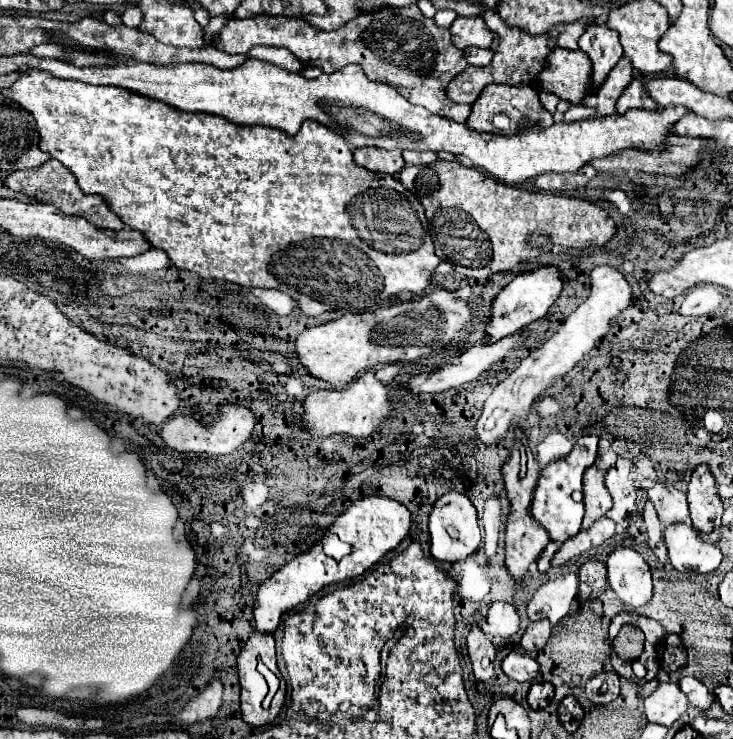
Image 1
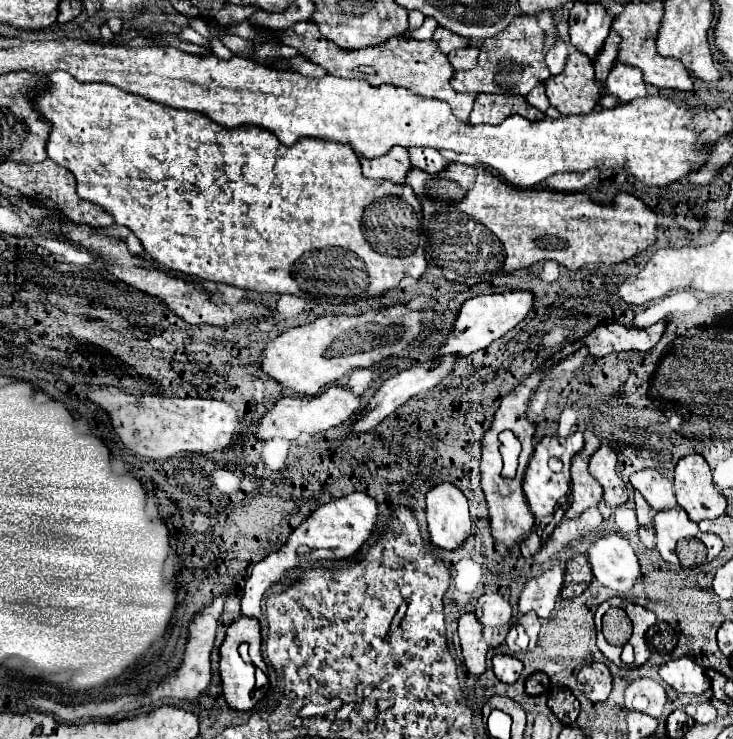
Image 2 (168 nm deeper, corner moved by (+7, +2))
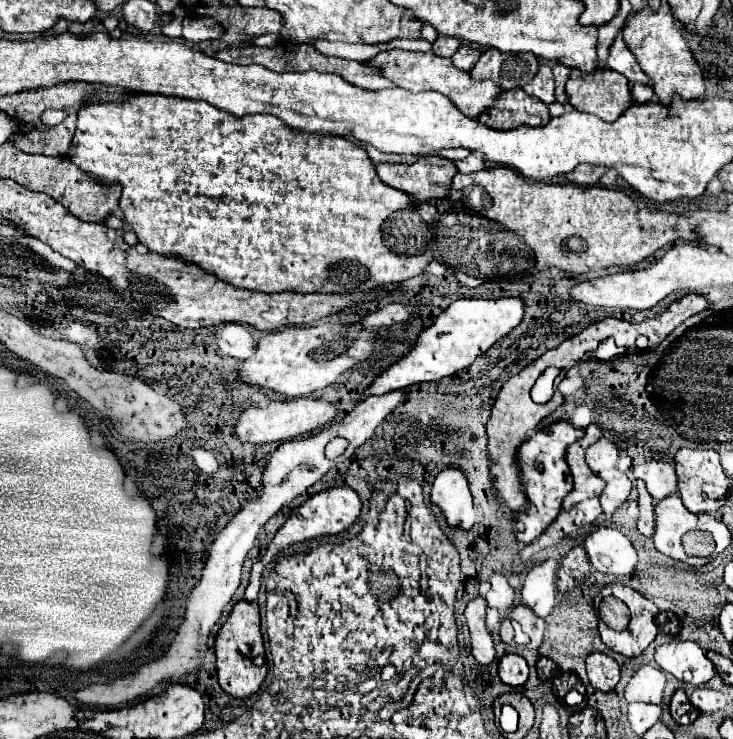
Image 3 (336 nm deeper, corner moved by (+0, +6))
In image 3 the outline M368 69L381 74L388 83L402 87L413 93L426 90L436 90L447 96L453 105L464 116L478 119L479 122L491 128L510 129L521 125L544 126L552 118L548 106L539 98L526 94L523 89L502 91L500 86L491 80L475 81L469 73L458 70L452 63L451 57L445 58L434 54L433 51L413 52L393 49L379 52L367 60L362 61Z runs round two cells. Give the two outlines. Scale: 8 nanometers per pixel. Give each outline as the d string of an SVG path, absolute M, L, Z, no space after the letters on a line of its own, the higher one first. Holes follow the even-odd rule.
M393 49L379 52L367 60L362 61L368 69L373 69L381 74L388 83L393 83L396 87L402 87L413 93L426 90L436 90L447 96L453 105L459 109L464 116L478 119L487 108L493 106L494 98L502 92L502 88L491 80L475 81L471 79L469 73L458 70L452 63L451 57L445 58L434 54L433 51L413 52L402 49Z
M523 89L502 91L493 106L479 116L479 122L491 128L510 129L521 125L544 126L552 118L548 106Z

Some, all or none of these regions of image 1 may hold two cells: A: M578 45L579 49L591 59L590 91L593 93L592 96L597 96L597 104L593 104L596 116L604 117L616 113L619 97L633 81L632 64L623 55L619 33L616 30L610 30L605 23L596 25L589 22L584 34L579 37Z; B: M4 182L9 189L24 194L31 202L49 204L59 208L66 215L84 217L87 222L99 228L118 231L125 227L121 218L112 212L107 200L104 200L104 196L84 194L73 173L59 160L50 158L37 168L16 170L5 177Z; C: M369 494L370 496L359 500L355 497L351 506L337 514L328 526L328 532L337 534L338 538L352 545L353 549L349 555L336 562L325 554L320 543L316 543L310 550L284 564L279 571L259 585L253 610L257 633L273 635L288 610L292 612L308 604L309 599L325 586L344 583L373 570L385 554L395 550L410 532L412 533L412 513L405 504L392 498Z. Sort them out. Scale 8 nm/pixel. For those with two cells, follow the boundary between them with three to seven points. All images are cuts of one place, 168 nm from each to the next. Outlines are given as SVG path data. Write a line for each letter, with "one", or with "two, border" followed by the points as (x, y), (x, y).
A: two, border (623, 55), (608, 72), (597, 89), (592, 92)
B: one
C: one

